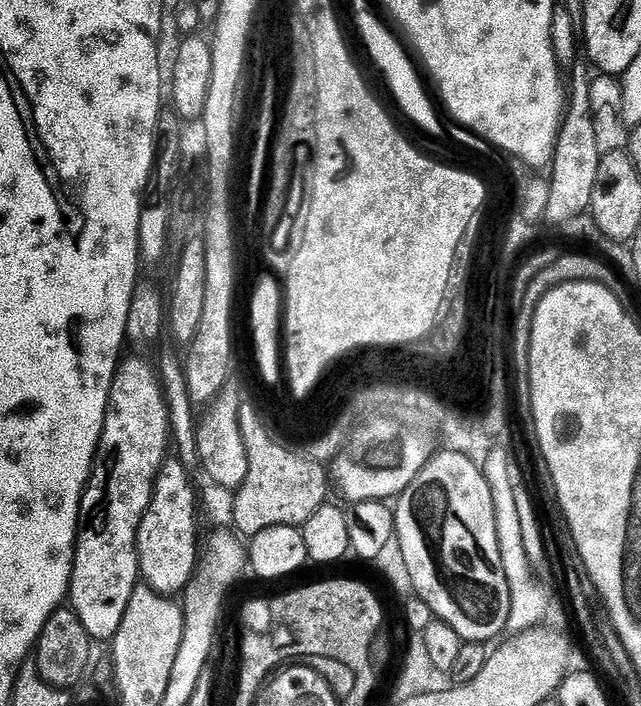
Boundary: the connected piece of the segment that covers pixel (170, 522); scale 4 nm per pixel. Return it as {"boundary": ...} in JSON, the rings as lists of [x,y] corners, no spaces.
{"boundary":[[[176,458],[164,461],[156,477],[152,501],[138,530],[136,549],[140,555],[140,575],[143,583],[163,596],[175,597],[183,593],[196,572],[198,544],[192,541],[192,531],[198,525],[198,499],[191,475]]]}

